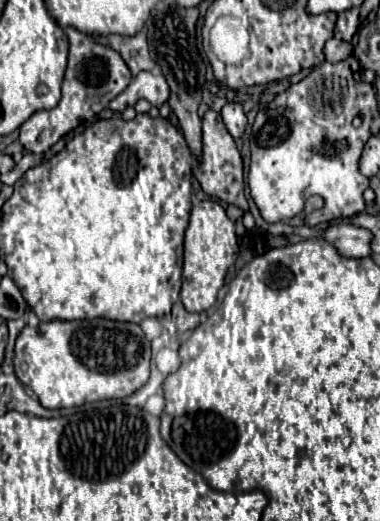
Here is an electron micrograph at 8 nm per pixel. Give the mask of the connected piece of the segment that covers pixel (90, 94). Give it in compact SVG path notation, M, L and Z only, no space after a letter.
M67 28L65 32L69 38L69 64L67 64L67 72L63 78L63 86L61 86L61 94L63 94L61 102L53 110L35 112L19 128L19 142L23 144L23 148L27 152L33 152L33 154L43 154L61 136L65 136L67 132L77 128L81 122L91 118L95 114L93 112L95 102L99 102L99 106L101 106L101 96L111 92L111 100L113 100L131 82L129 68L125 66L123 58L113 48L93 42L91 36L87 36L75 28Z

